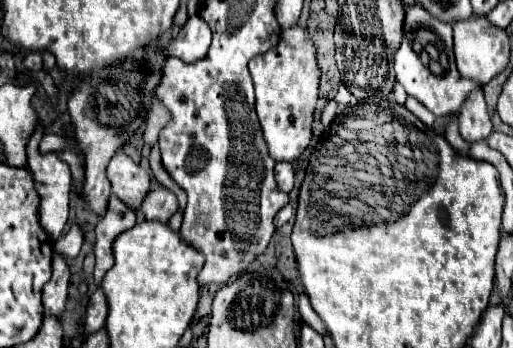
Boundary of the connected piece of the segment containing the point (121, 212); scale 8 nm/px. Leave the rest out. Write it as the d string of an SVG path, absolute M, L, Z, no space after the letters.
M111 196L107 204L105 216L97 222L95 228L95 284L101 284L101 278L105 272L113 266L113 254L111 254L111 244L113 240L135 226L135 216L137 212L131 210L127 204L123 204L119 198Z

